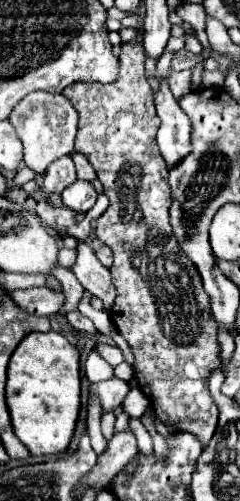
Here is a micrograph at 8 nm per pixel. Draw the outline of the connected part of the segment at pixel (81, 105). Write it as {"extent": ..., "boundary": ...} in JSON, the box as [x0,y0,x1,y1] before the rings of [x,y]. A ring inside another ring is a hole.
{"extent":[66,34,222,446],"boundary":[[[138,34],[132,42],[128,44],[122,44],[122,54],[120,54],[120,78],[114,82],[114,84],[72,84],[70,88],[66,88],[66,98],[72,102],[72,106],[76,108],[78,116],[80,116],[80,122],[78,122],[78,136],[76,136],[76,152],[84,154],[88,158],[88,162],[94,166],[96,174],[98,174],[98,180],[102,182],[104,186],[104,194],[110,198],[110,206],[108,210],[98,218],[98,224],[96,224],[96,230],[94,234],[98,236],[98,240],[102,240],[112,252],[114,252],[114,266],[110,268],[110,274],[112,274],[112,282],[114,282],[114,288],[118,292],[116,296],[116,302],[110,310],[110,318],[114,322],[114,326],[118,328],[118,334],[130,344],[132,348],[132,354],[134,354],[134,372],[136,372],[136,380],[138,380],[138,388],[142,390],[142,394],[150,400],[152,408],[156,410],[160,422],[164,422],[166,426],[176,426],[176,428],[186,428],[188,432],[194,432],[194,436],[198,436],[198,440],[202,440],[202,446],[206,446],[210,442],[210,436],[214,436],[214,430],[216,430],[216,422],[218,422],[218,406],[214,404],[212,396],[210,396],[210,390],[208,390],[208,376],[214,372],[214,370],[222,370],[222,360],[220,360],[220,344],[218,344],[218,324],[212,316],[206,316],[206,314],[212,314],[210,312],[210,296],[204,292],[204,286],[202,286],[202,276],[198,274],[196,266],[190,262],[190,258],[182,252],[182,248],[178,246],[176,238],[174,238],[174,232],[172,232],[172,226],[170,226],[170,204],[172,204],[172,196],[170,196],[170,186],[166,184],[166,176],[168,176],[168,168],[158,152],[158,144],[156,144],[156,132],[158,132],[158,114],[156,114],[156,108],[154,108],[154,92],[146,80],[146,74],[144,74],[144,62],[146,62],[146,54],[144,54],[144,48],[142,48],[142,34]]]}

